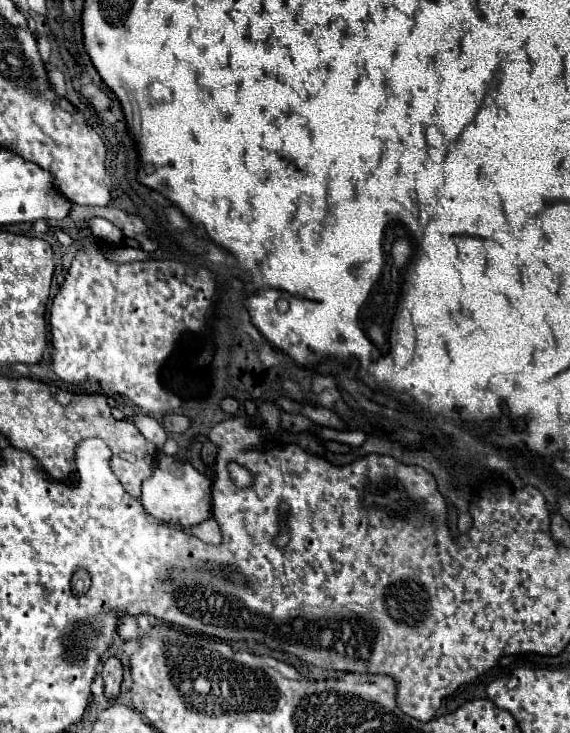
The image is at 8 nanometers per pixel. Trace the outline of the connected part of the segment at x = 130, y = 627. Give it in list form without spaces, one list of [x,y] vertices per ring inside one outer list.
[[[121,617],[119,625],[117,625],[117,633],[121,635],[121,639],[139,639],[137,619],[135,617]]]

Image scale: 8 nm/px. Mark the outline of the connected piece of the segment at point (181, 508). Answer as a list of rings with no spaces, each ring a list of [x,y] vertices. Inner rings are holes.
[[[161,455],[153,475],[143,481],[141,503],[149,515],[169,525],[199,525],[201,521],[211,517],[211,481],[201,475],[191,463]]]

